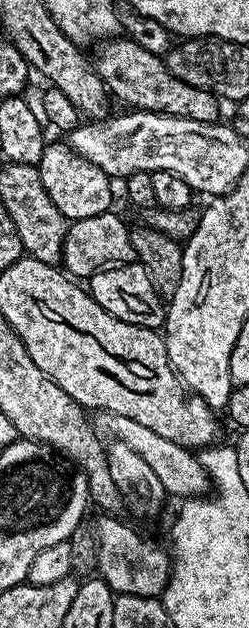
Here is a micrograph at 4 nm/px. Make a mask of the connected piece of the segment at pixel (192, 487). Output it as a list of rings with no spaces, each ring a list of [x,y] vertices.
[[[102,412],[93,419],[92,425],[103,439],[128,444],[132,452],[143,457],[148,468],[156,472],[156,480],[160,480],[167,495],[174,497],[175,494],[178,500],[185,500],[205,495],[211,489],[212,479],[206,467],[203,466],[201,457],[193,449],[176,444],[172,440],[164,440],[164,436],[152,432],[152,428],[144,428],[144,424],[136,424],[136,420],[128,420],[128,416]]]

